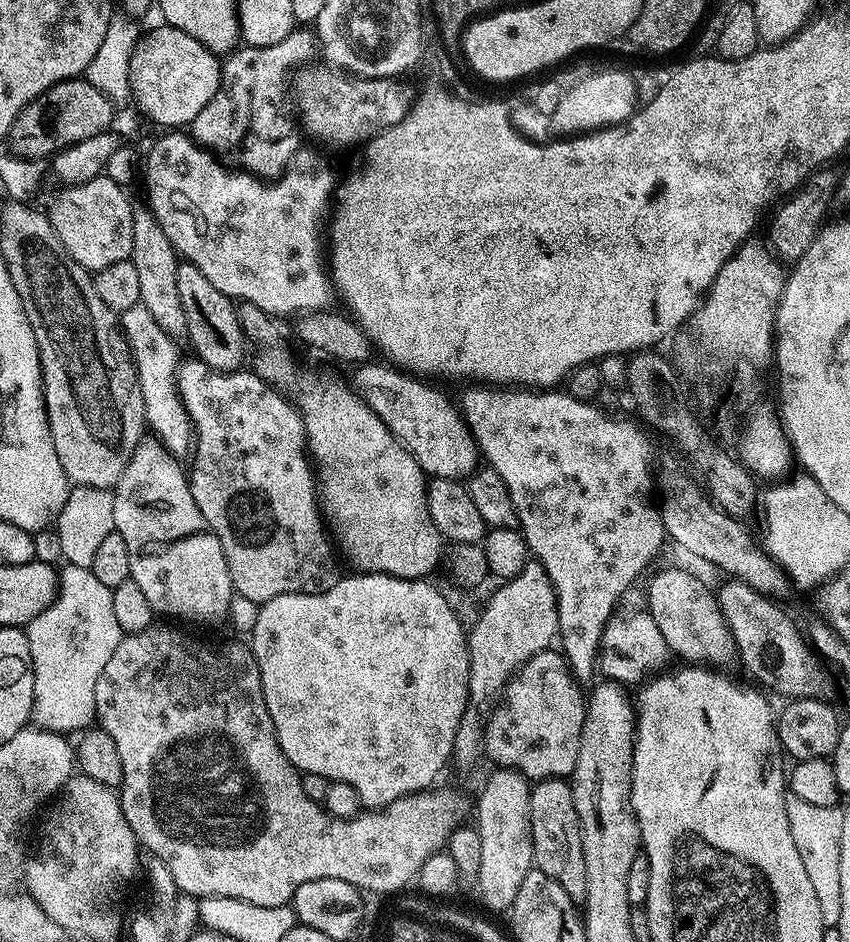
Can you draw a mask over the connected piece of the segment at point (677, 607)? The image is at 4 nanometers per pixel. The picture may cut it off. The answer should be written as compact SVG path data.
M664 568L661 572L654 572L648 584L646 611L654 618L669 651L692 664L726 666L724 664L733 661L736 643L713 589L708 589L694 573L684 568Z

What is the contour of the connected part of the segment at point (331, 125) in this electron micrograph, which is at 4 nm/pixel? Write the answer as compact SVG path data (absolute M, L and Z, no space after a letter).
M305 66L295 73L296 108L300 111L298 120L303 131L324 144L348 144L355 138L356 132L371 124L397 124L412 106L414 91L410 85L403 84L403 79L352 79L337 74L328 66L312 67Z

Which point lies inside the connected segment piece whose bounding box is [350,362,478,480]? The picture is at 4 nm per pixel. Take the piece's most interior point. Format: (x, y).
(433, 431)

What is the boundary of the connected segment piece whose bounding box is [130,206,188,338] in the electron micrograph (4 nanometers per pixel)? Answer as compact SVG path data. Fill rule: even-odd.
M136 206L132 210L132 254L130 259L138 273L142 294L140 303L147 308L154 321L168 336L180 338L188 331L186 326L186 310L182 310L182 298L178 298L178 259L174 246L162 226L154 218L147 207Z

